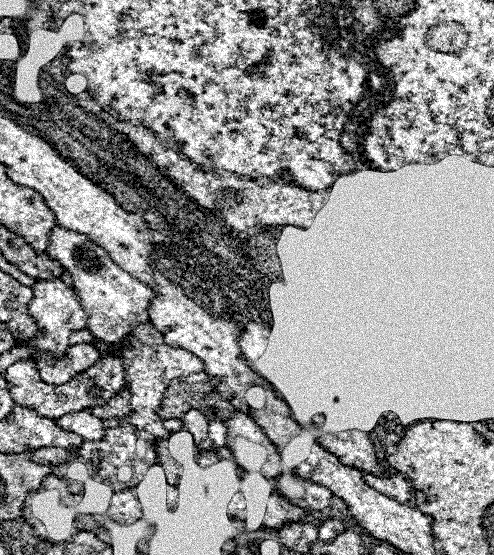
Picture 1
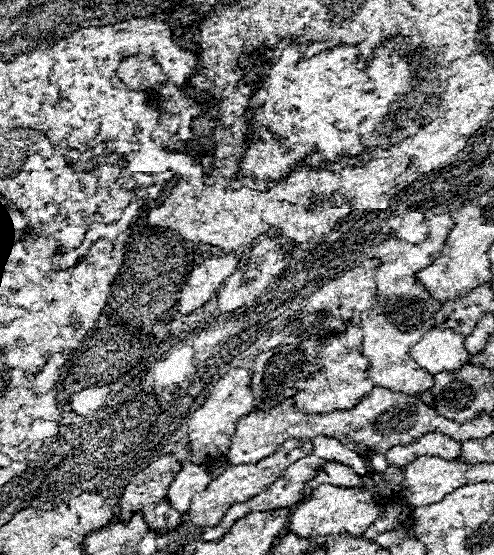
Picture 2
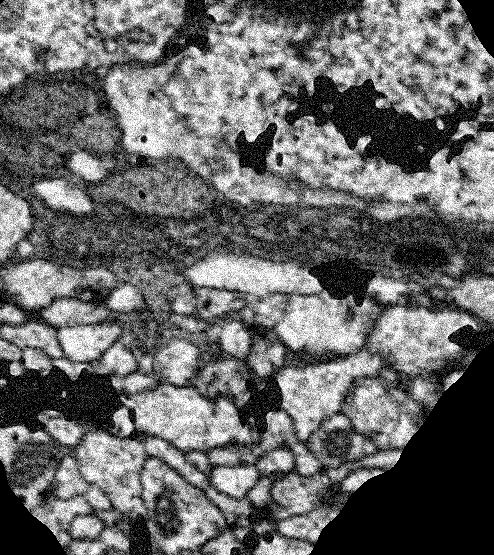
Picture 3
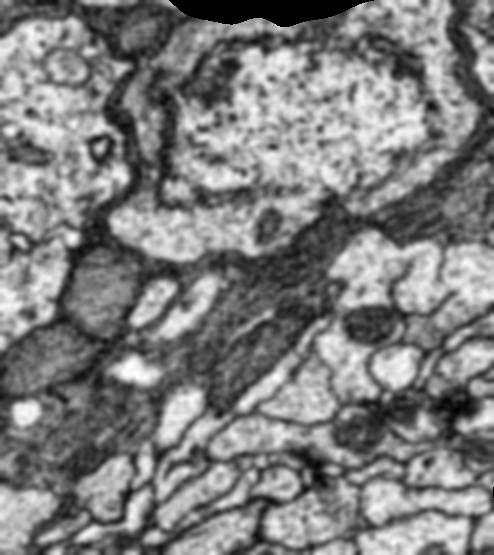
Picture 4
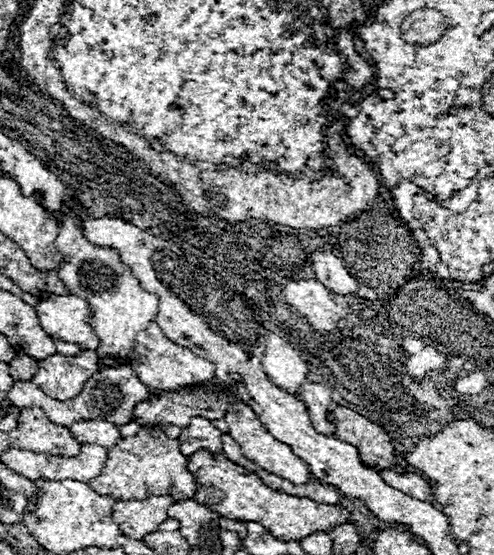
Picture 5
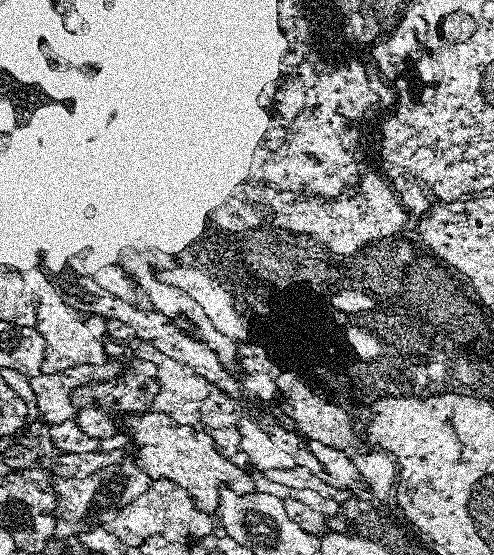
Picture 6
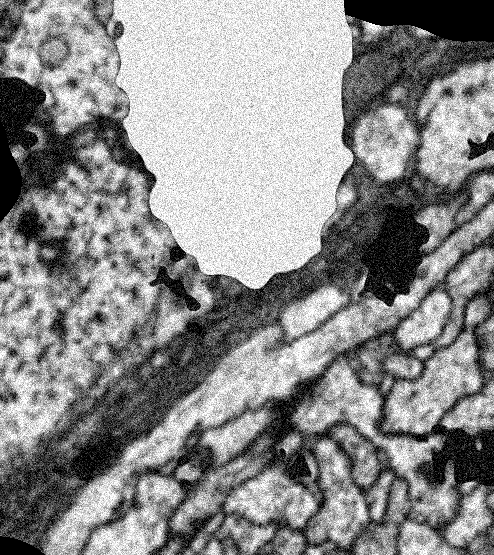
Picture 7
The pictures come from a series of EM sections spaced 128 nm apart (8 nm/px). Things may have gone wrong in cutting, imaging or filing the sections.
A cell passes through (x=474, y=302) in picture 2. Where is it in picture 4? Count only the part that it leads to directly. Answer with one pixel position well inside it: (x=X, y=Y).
(x=459, y=309)

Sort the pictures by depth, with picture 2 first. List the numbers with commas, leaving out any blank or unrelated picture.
2, 4, 5, 1, 7, 6, 3

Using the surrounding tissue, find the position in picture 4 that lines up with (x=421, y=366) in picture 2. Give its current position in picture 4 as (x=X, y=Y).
(x=377, y=383)

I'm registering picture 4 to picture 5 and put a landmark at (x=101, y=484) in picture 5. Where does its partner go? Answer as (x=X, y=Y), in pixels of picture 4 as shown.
(x=370, y=526)

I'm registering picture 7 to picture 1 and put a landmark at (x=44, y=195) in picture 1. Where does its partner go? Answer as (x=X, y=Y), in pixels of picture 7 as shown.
(x=144, y=488)

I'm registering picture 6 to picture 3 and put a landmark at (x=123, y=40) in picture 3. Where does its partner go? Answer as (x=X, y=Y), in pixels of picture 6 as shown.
(x=428, y=189)

